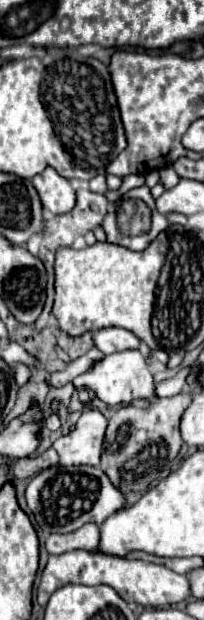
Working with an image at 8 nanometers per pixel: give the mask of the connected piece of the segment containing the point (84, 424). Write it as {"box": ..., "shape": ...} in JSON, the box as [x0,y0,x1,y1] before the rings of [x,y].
{"box":[53,408,107,466],"shape":[[[85,408],[77,420],[77,430],[53,442],[53,448],[59,454],[59,464],[99,466],[105,428],[107,428],[107,418],[95,408]]]}

